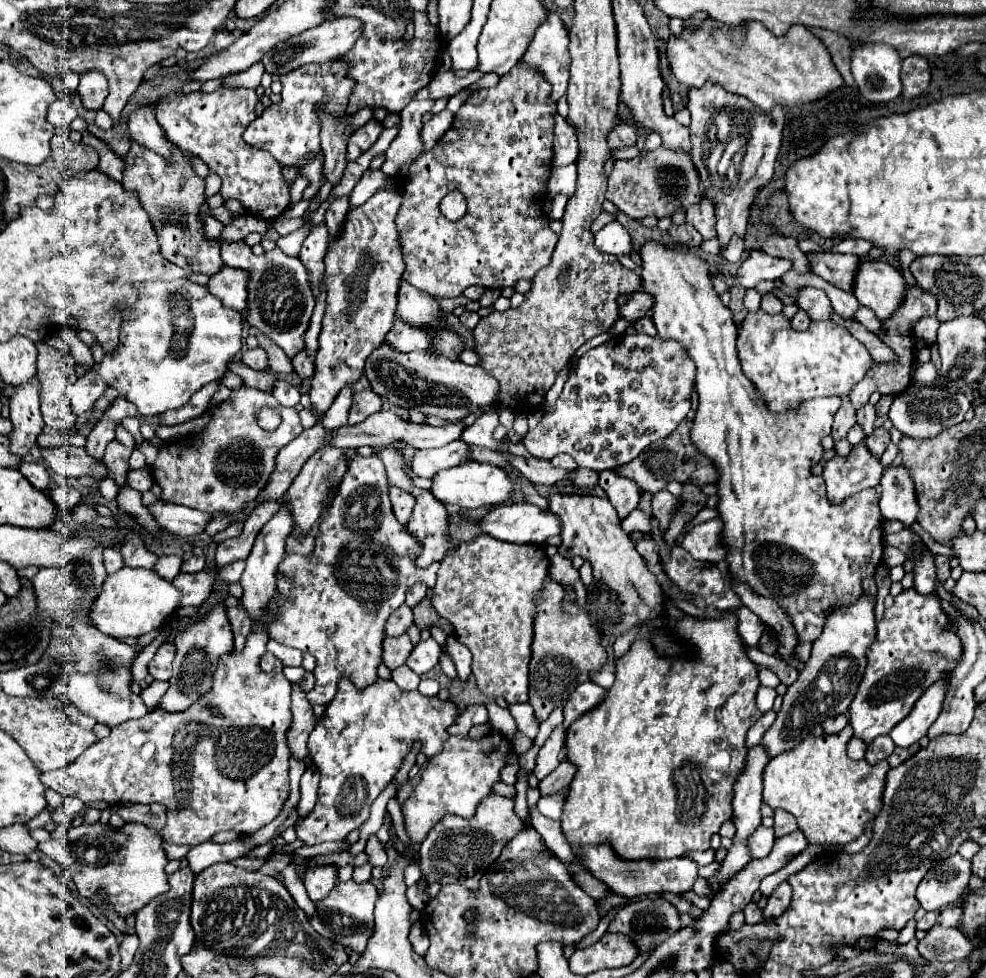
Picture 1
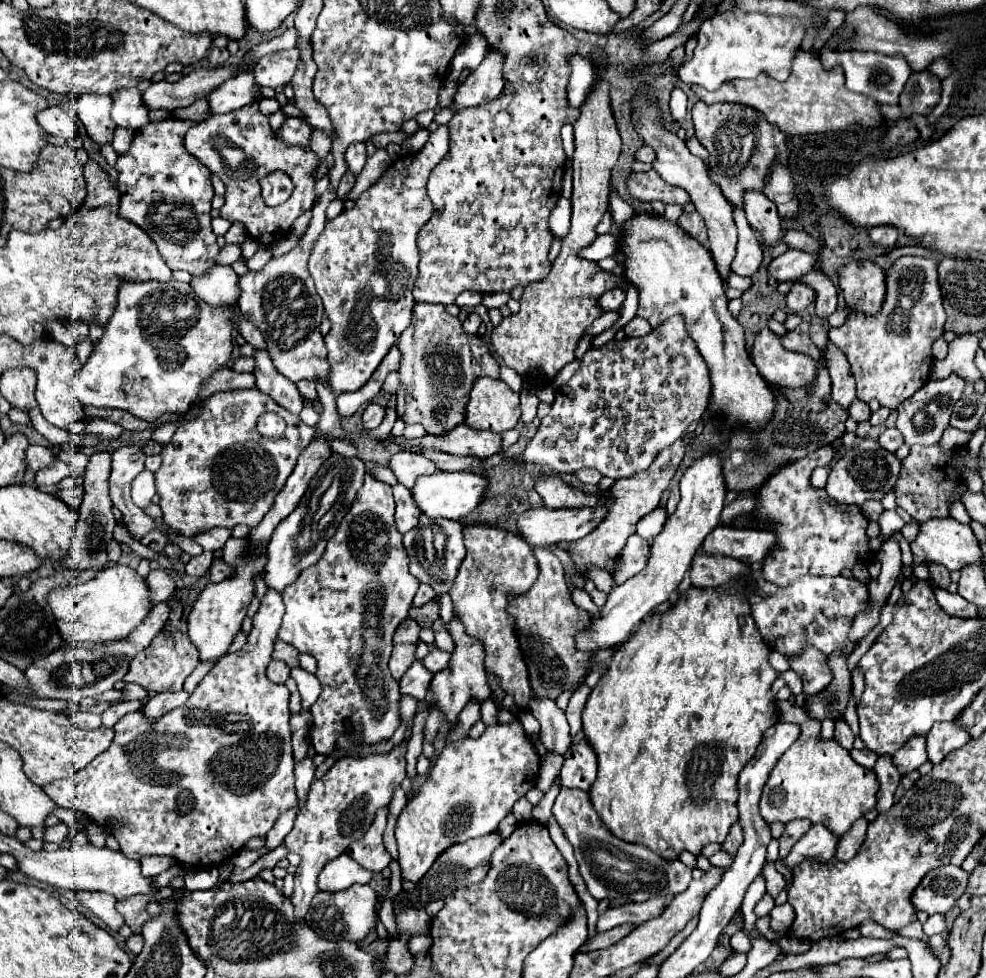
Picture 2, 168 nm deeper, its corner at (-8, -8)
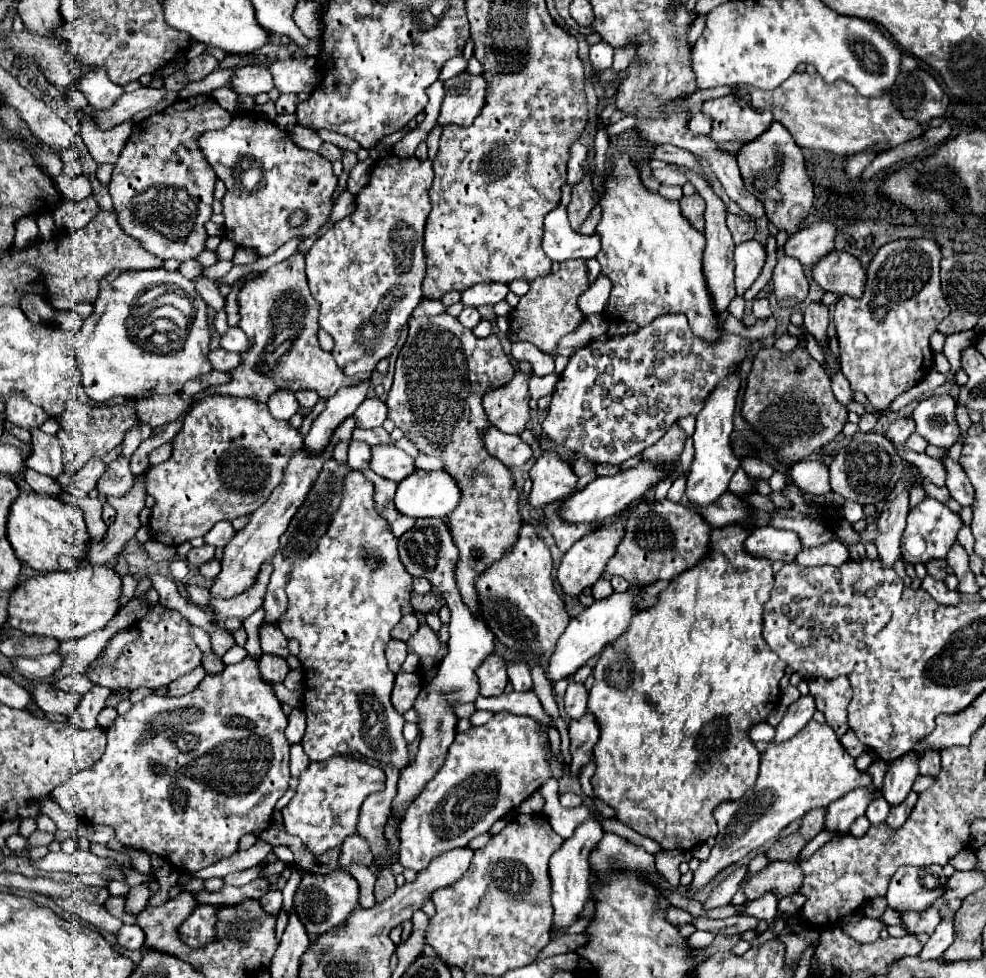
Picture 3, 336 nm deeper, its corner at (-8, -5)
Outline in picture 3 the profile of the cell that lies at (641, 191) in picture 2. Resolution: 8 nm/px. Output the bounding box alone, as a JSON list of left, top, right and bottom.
[654,164,686,186]

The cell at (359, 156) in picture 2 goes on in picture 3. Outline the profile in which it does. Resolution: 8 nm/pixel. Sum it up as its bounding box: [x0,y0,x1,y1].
[318,144,342,162]

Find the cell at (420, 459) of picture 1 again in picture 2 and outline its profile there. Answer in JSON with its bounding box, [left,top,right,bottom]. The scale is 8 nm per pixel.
[390,453,440,489]

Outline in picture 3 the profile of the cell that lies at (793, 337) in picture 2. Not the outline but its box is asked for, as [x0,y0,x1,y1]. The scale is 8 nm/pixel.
[742,340,848,462]

